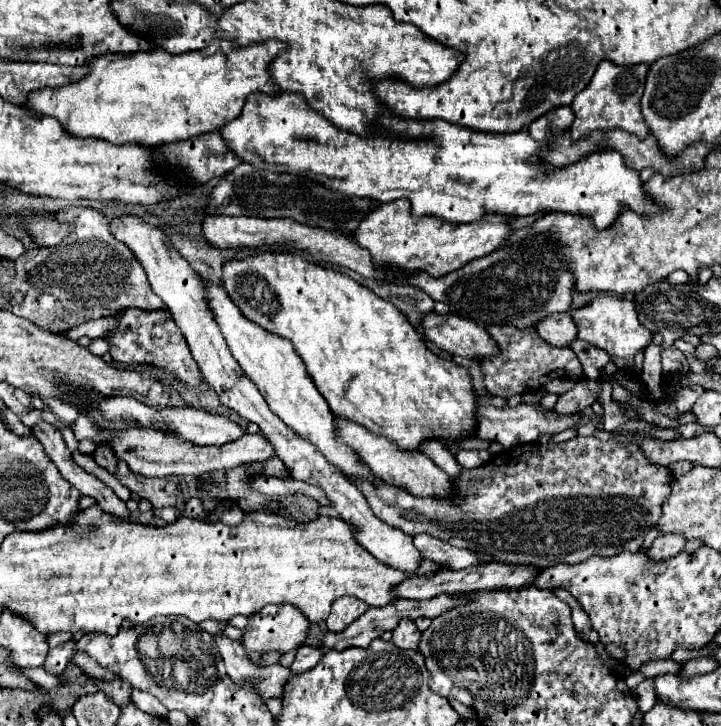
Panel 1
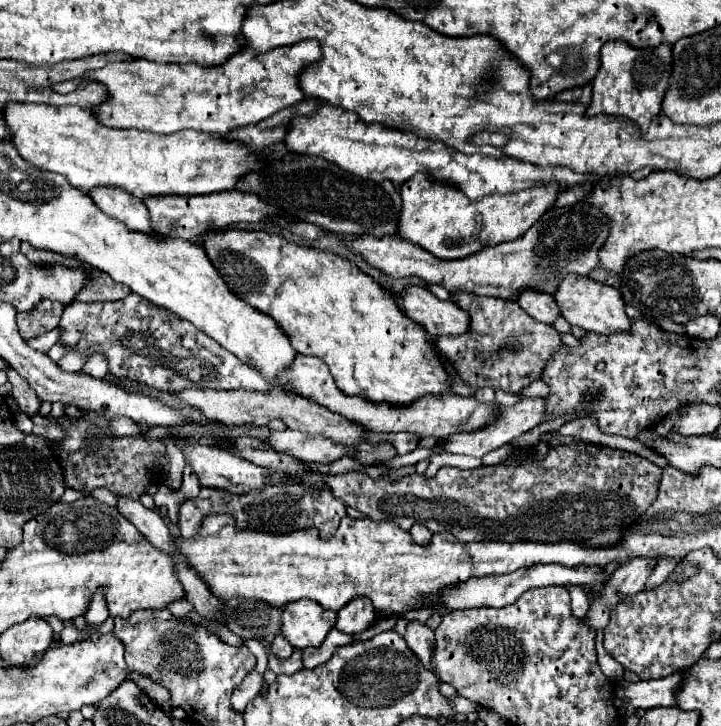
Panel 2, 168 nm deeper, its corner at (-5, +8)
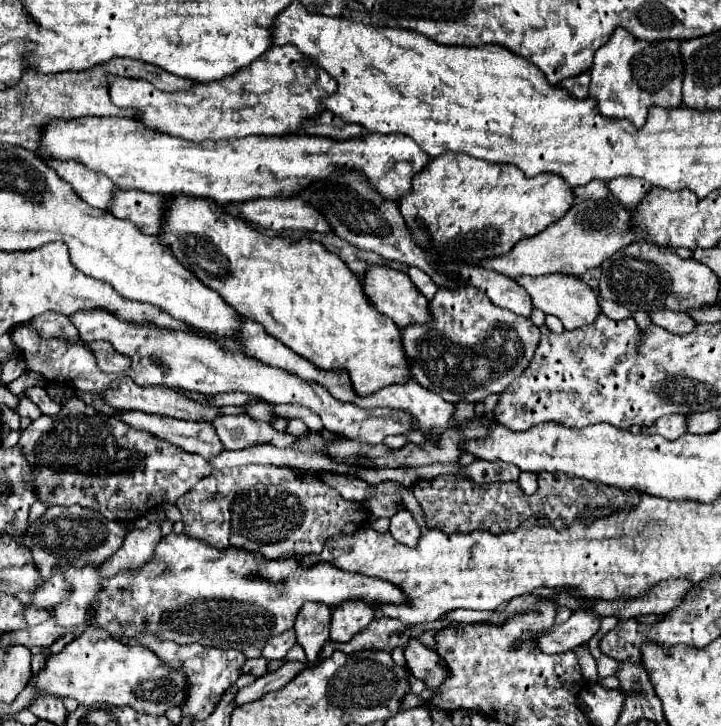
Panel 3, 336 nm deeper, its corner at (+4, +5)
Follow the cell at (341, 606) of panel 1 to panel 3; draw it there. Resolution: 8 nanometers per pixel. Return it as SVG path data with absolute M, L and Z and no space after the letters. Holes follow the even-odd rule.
M348 601L334 609L332 625L330 625L330 639L332 641L348 641L356 633L368 627L368 623L376 617L376 613L362 601Z

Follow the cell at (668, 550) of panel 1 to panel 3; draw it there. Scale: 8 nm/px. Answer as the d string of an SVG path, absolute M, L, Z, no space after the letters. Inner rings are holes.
M578 609L572 613L572 617L566 623L554 625L548 631L544 631L544 635L536 639L536 645L540 645L540 651L550 653L550 655L570 651L578 645L588 643L590 637L598 631L600 623L602 623L600 615Z

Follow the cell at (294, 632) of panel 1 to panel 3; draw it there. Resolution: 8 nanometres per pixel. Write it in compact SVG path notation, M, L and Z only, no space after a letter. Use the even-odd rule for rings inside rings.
M304 603L300 609L300 615L296 619L296 639L304 647L306 657L310 663L316 661L318 653L322 651L324 641L330 637L330 619L332 611L330 607L324 607L324 603Z

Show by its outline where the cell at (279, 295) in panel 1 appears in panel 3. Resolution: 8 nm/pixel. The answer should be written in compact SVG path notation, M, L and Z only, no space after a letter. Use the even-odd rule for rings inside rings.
M176 195L176 203L172 203L168 213L168 223L164 223L164 231L160 231L158 237L188 271L214 289L240 315L262 323L268 335L320 369L346 369L358 395L370 395L386 385L410 379L408 361L400 343L400 329L368 303L358 277L322 243L306 237L298 241L280 235L268 237L252 229L242 217L228 215L212 199L192 199L190 195Z

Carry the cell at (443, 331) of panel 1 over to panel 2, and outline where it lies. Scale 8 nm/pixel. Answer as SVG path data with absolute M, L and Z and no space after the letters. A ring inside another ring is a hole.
M409 286L405 288L405 292L401 294L401 310L417 324L421 324L429 336L437 338L437 336L461 336L463 332L467 332L471 320L469 314L465 314L465 310L461 310L453 300L439 300L435 298L427 288L423 286Z

